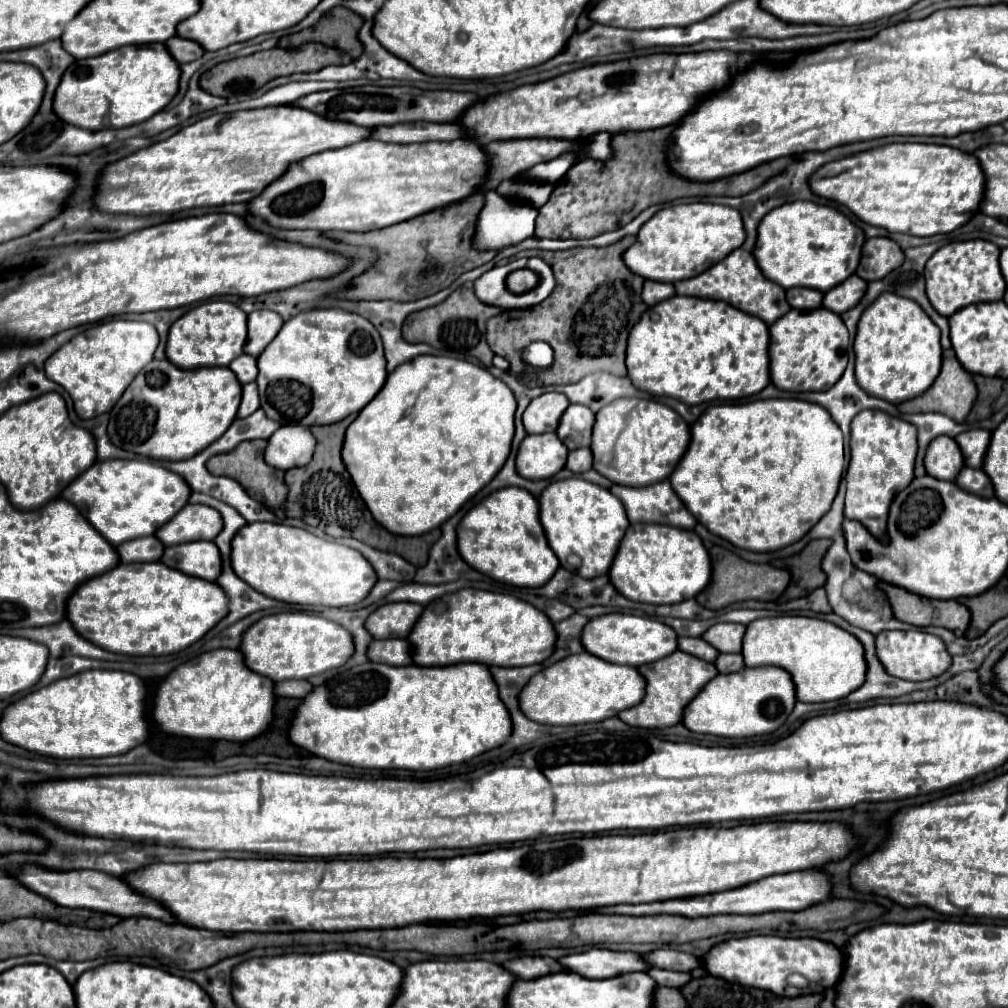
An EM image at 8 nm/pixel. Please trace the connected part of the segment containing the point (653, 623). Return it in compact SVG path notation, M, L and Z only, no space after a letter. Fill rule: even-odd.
M603 614L591 618L583 632L581 644L585 652L607 660L611 664L627 664L627 666L641 666L647 662L661 660L677 650L677 634L667 624L661 624L653 618L633 616L633 614Z

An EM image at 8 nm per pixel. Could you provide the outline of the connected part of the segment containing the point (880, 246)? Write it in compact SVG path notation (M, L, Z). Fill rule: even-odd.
M869 238L863 246L863 258L857 268L857 276L867 282L881 280L905 260L901 246L891 238Z

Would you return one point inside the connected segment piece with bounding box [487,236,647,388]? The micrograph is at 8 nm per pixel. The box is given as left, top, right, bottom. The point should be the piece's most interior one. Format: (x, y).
(597, 300)

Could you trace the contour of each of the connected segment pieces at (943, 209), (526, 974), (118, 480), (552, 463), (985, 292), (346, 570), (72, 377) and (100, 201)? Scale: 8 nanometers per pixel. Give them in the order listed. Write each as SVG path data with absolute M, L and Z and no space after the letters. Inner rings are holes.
M889 144L859 152L855 156L825 164L811 176L809 184L815 194L847 206L867 224L913 236L949 234L961 228L979 212L979 206L985 198L985 174L979 166L979 160L973 154L939 144Z
M519 956L509 962L505 962L505 968L519 976L521 980L535 980L553 972L563 972L567 970L561 962L549 956Z
M97 460L61 492L61 498L69 500L111 546L117 546L125 540L155 534L161 524L169 522L189 502L189 494L191 490L185 482L181 482L181 476L147 460Z
M557 434L525 436L517 452L517 472L529 480L543 480L557 474L567 460L569 450Z
M967 240L967 242L951 242L939 248L925 266L927 280L927 296L933 308L949 318L957 310L977 304L977 302L993 302L1003 300L1007 284L999 270L999 254L1001 250L987 240Z
M275 522L245 524L233 536L231 568L257 592L281 602L307 606L353 606L377 582L373 568L369 568L369 562L357 550L317 538L303 528Z
M111 320L77 334L69 344L61 346L45 362L49 380L61 384L73 398L75 412L79 418L95 418L109 412L125 388L133 382L135 374L153 360L159 344L157 330L147 322L133 320Z
M265 106L253 110L239 110L231 114L213 114L199 120L193 126L179 130L175 136L143 148L127 158L111 162L105 166L99 180L99 192L95 196L95 208L109 214L155 214L155 212L179 212L199 206L221 206L233 202L249 202L265 186L275 182L285 170L307 156L343 148L355 142L369 140L373 128L357 126L353 122L331 120L327 116L309 112L299 106Z

